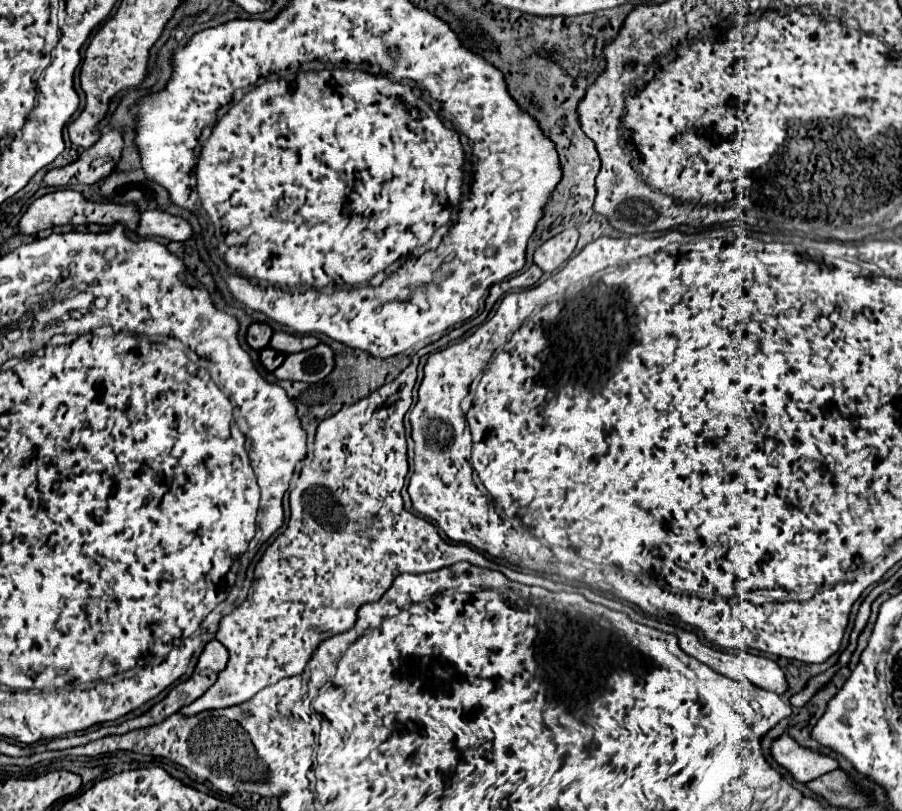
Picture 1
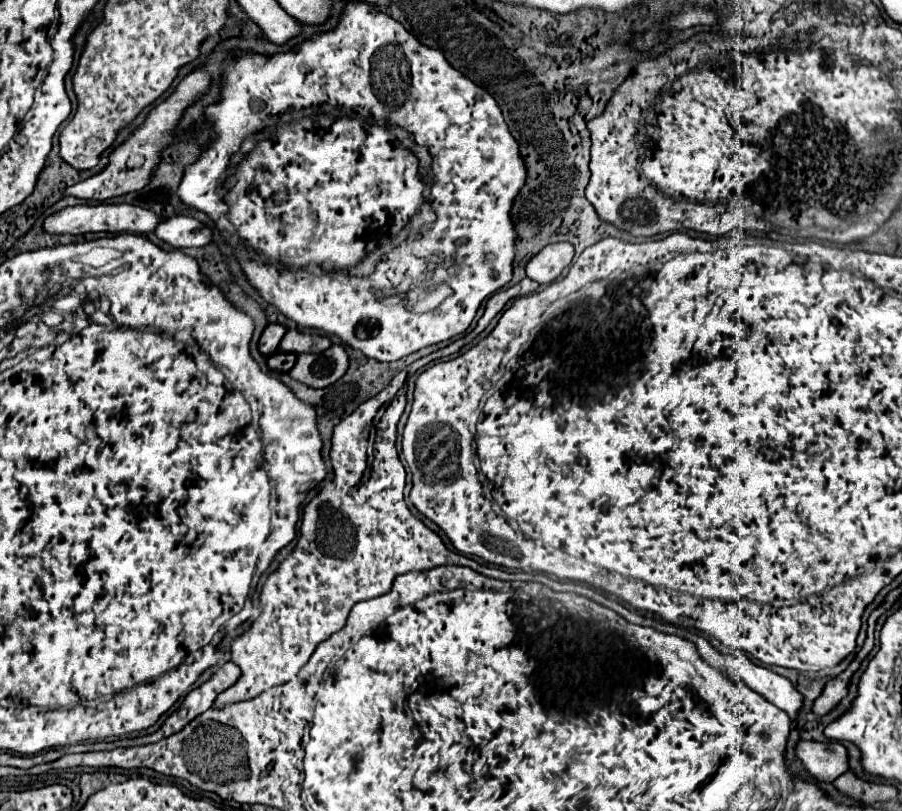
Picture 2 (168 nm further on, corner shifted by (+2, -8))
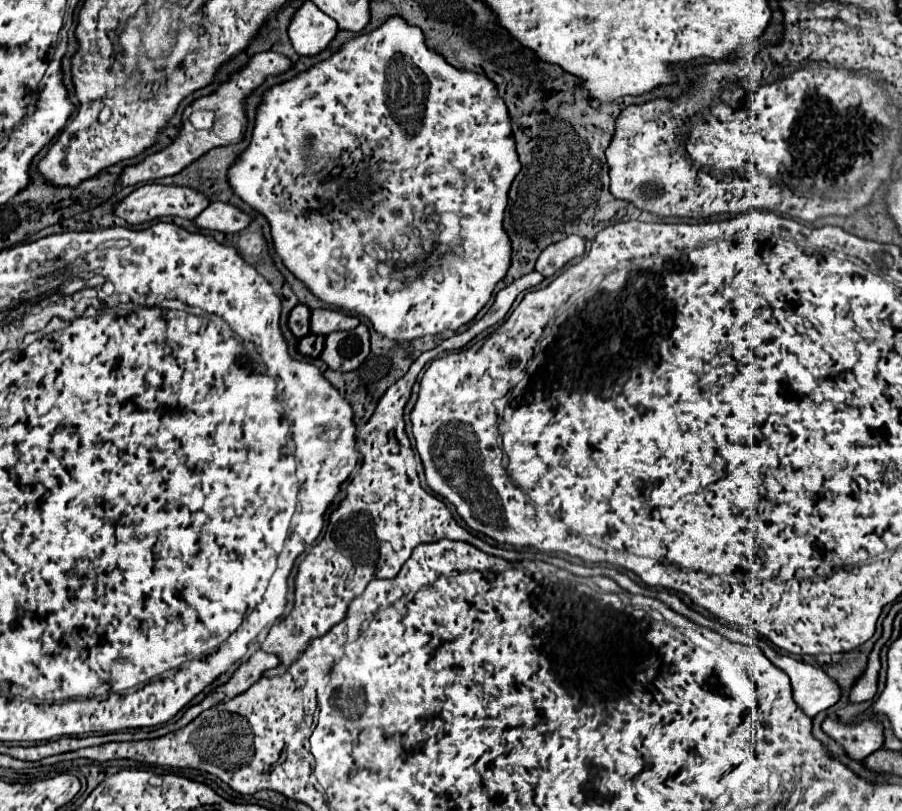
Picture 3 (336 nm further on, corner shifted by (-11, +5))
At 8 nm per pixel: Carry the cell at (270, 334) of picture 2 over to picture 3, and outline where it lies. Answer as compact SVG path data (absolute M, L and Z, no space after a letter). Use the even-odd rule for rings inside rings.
M296 305L288 315L288 329L294 337L304 337L310 333L310 309L306 305Z

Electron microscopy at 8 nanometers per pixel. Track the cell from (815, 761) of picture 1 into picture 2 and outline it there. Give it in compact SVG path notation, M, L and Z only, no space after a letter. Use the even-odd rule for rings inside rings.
M801 740L797 744L797 756L807 770L821 782L833 782L837 776L849 770L847 748L839 742L813 742Z

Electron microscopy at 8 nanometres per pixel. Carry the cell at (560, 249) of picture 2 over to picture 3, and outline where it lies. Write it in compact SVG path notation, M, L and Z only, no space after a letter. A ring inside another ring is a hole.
M570 235L560 243L552 243L552 247L540 253L536 261L536 271L540 271L544 277L556 275L564 265L568 265L574 259L580 259L582 255L584 255L584 239L580 239L578 235Z

